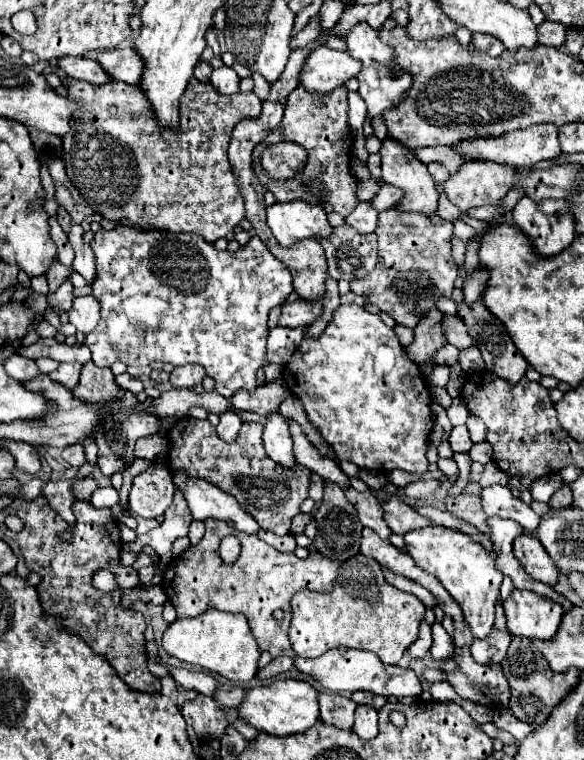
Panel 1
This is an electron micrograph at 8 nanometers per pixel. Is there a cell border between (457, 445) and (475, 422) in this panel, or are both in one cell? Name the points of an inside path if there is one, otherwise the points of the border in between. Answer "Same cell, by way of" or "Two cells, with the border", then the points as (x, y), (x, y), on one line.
Two cells, with the border (465, 424), (468, 428), (470, 439), (473, 441), (474, 444)

